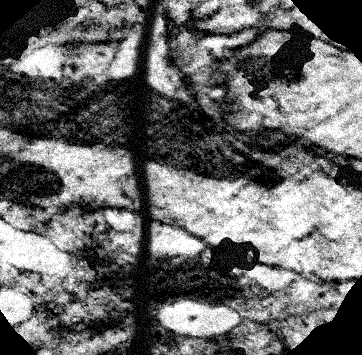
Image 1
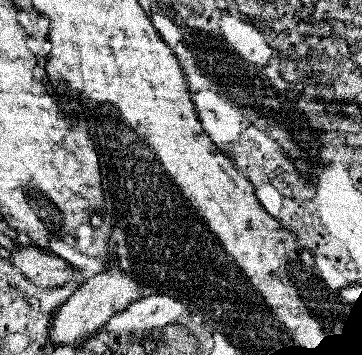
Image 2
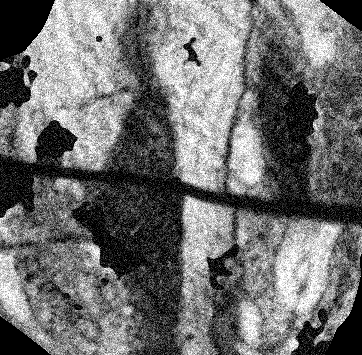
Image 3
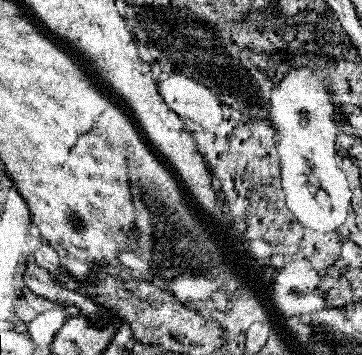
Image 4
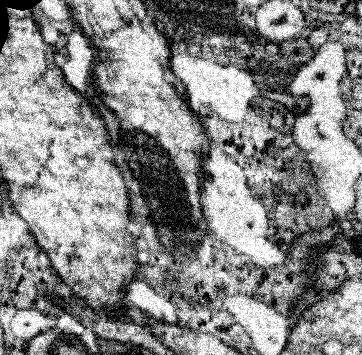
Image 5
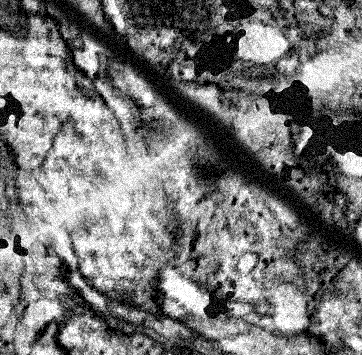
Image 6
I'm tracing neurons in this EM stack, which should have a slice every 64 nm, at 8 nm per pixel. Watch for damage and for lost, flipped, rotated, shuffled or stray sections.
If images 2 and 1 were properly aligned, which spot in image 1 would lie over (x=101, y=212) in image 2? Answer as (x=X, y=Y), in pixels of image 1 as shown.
(x=200, y=99)

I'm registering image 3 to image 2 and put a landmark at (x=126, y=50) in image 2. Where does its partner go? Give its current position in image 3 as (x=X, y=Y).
(x=207, y=55)

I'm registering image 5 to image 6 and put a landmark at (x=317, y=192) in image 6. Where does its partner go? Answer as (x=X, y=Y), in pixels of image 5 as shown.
(x=322, y=181)

